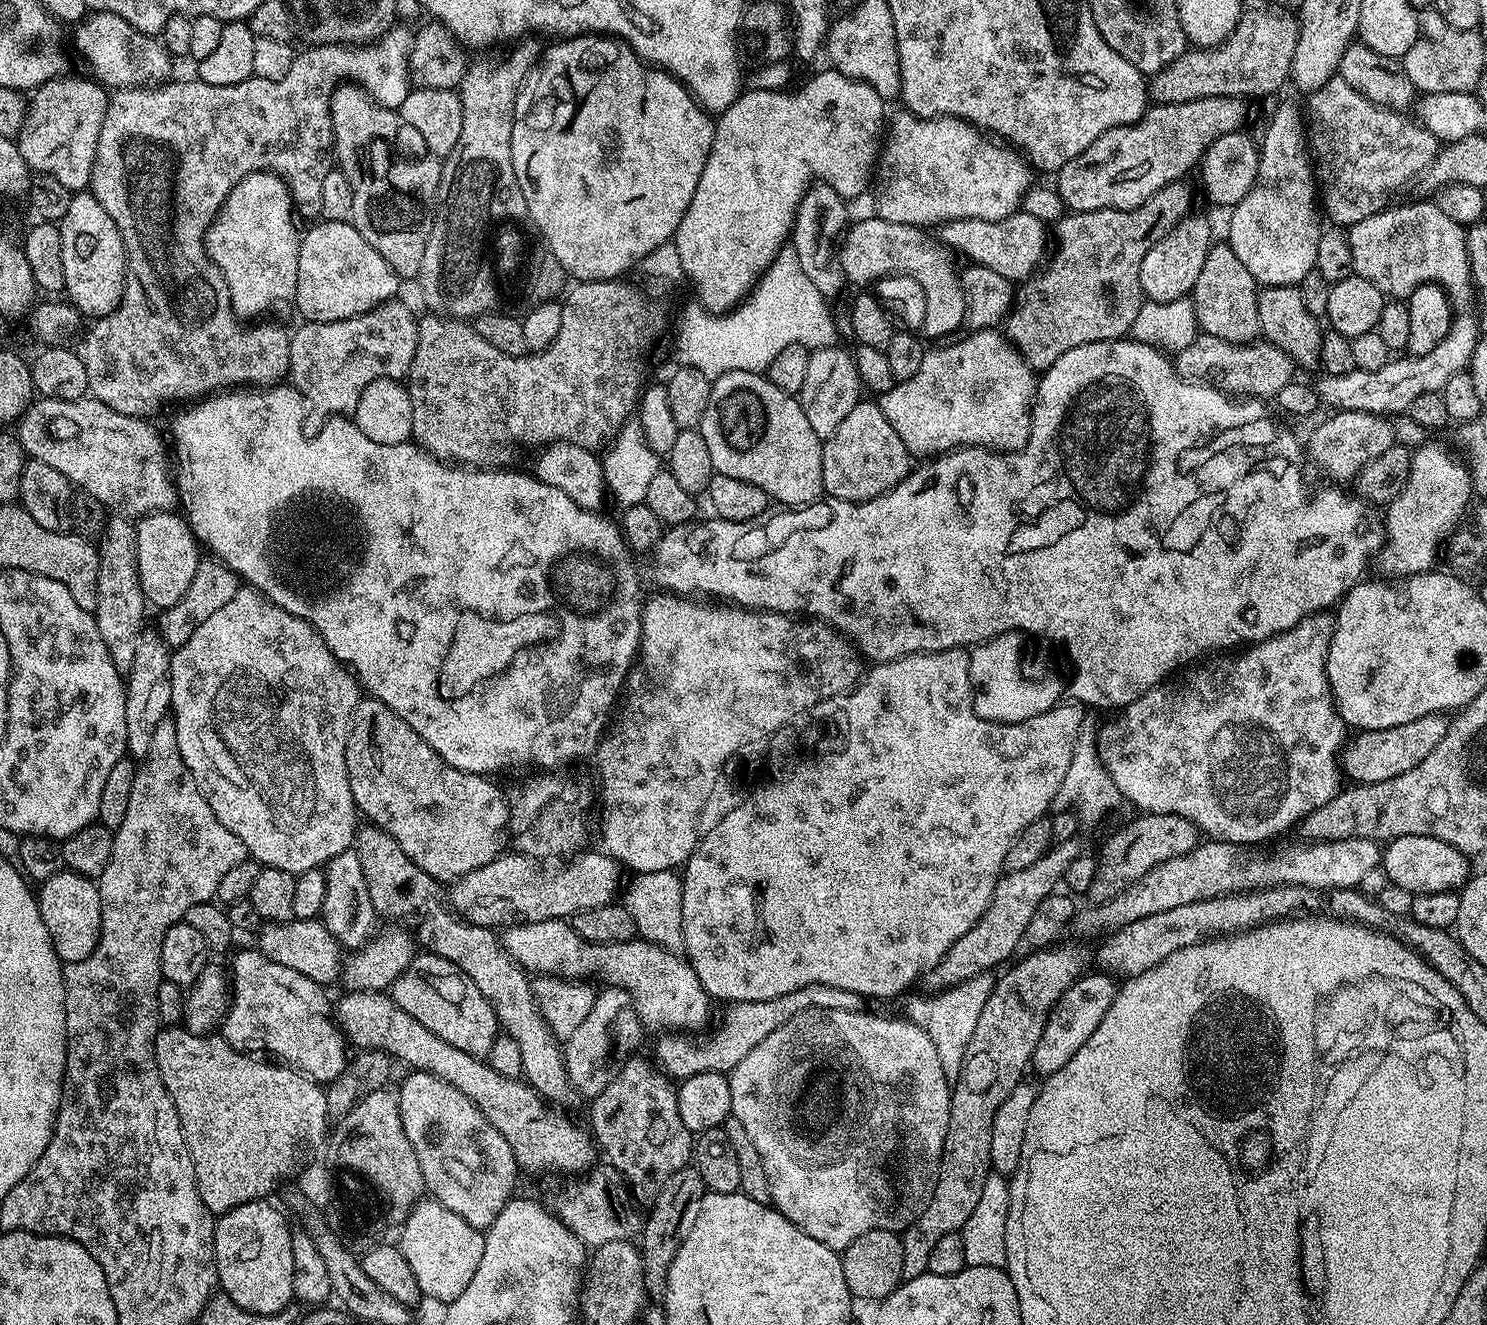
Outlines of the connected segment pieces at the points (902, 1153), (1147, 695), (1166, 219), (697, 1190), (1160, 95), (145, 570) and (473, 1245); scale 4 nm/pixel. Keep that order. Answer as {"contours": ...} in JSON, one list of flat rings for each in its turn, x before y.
{"contours":[[[807,1008,802,1014,790,1018,786,1026,778,1026,774,1034,769,1034,764,1041,758,1042,758,1046,754,1046,754,1050,750,1050,750,1054,746,1054,746,1058,742,1058,742,1062,738,1062,738,1066,733,1068,728,1076,732,1115,738,1118,738,1122,742,1122,746,1134,750,1134,750,1142,754,1142,754,1147,762,1158,762,1166,766,1166,772,1204,776,1211,790,1218,790,1222,810,1234,810,1238,818,1238,818,1242,837,1250,845,1249,859,1235,875,1228,903,1233,905,1228,909,1228,918,1219,922,1210,926,1210,934,1194,934,1186,938,1182,946,1130,950,1126,950,1081,946,1074,942,1074,938,1050,934,1050,930,1034,926,1034,926,1030,922,1030,907,1018,899,1019,871,1016,868,1010,851,1012]],[[1327,611,1305,616,1290,630,1279,632,1269,640,1262,640,1258,644,1245,647,1241,651,1244,652,1241,656,1232,656,1229,660,1216,658,1213,659,1216,660,1213,664,1201,663,1199,666,1189,667,1173,675,1164,683,1156,684,1150,690,1146,690,1125,708,1119,709,1113,715,1116,716,1113,720,1106,721,1104,725,1101,723,1096,734,1096,749,1114,786,1120,791,1121,797,1125,801,1128,799,1134,807,1140,808,1136,810,1141,813,1153,812,1154,814,1181,816,1189,820,1205,837,1216,842,1237,846,1260,844,1263,840,1270,840,1294,824,1299,825,1311,812,1318,810,1318,806,1326,806,1326,802,1330,802,1330,798,1334,798,1342,788,1338,755,1346,740,1346,735,1344,736,1346,725,1337,715,1336,707,1332,703,1332,692,1328,689,1328,675,1324,669,1333,623,1333,617]],[[1175,180,1162,186,1158,194,1150,194,1142,206,1130,210,1103,208,1093,212,1069,211,1054,224,1056,253,1052,261,1050,256,1039,271,1015,289,1014,306,1009,309,1002,324,1008,343,1015,347,1031,368,1043,370,1054,366,1054,362,1058,362,1066,350,1074,350,1074,346,1118,340,1131,333,1134,318,1138,318,1138,310,1142,310,1146,299,1140,281,1142,258,1146,258,1146,250,1150,250,1154,242,1165,236,1182,217,1189,215,1192,192,1186,185,1184,180]],[[685,1166,670,1174,666,1186,662,1186,662,1190,652,1201,650,1205,652,1213,646,1216,638,1236,644,1294,649,1301,659,1301,666,1294,666,1278,670,1270,670,1262,674,1262,674,1254,678,1254,678,1246,682,1246,686,1234,690,1234,690,1226,694,1226,705,1191,702,1174,698,1174,695,1166]],[[1250,8,1221,44,1186,50,1170,66,1155,73,1150,80,1151,99,1156,104,1185,104,1215,96,1249,98,1279,93,1292,74,1301,21,1280,8]],[[172,510,149,512,135,521,138,578,145,601,151,607,153,604,156,610,174,606,174,602,184,598,186,590,190,590,190,582,194,582,194,574,202,559,192,528,183,515,176,513,175,516,174,513]],[[422,1198,412,1207,399,1232,400,1253,414,1273,421,1297,441,1300,444,1306,454,1303,458,1294,470,1286,470,1278,474,1278,478,1262,482,1262,484,1232,470,1226,466,1218,458,1218,454,1210,446,1210,446,1206,431,1198]]]}

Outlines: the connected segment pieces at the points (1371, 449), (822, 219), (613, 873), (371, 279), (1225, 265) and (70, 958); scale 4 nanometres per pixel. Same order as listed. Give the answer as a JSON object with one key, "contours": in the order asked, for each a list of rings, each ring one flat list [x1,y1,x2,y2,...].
{"contours":[[[1339,410,1333,411,1331,413,1332,417,1329,420,1324,420,1320,425,1316,428,1316,433,1312,436,1312,448,1310,444,1310,452,1316,455,1317,460,1324,466,1325,470,1328,472,1333,472,1334,475,1337,476,1340,480,1348,480,1351,481,1353,477,1355,477,1356,473,1360,471,1360,467,1363,466,1366,462,1370,462,1370,458,1378,458,1378,454,1383,454,1385,450,1390,450,1390,446,1394,443,1397,443,1398,440,1398,428,1394,423,1391,424,1391,419,1388,416,1379,416,1378,414,1374,414,1373,412,1341,412]],[[816,182,799,197,795,208,796,225,792,232,790,228,790,247,798,254,798,262,802,262,802,274,806,274,806,278,810,278,814,286,818,286,825,298,833,298,832,296,846,288,838,255,838,241,843,237,849,223,845,197,836,193,830,185]],[[519,850,509,851,507,854,501,854,496,857,495,860,491,860,486,864,486,866,480,866,478,870,470,870,470,874,466,874,461,878,461,880,455,881,450,888,450,904,453,909,463,919,467,920,470,924,477,924,483,928,491,928,493,930,499,929,499,924,504,924,503,926,511,926,513,924,533,924,534,922,542,922,543,920,562,920,565,918,571,918,576,915,576,913,582,910,590,910,591,908,597,908,598,906,606,906,607,904,613,903,617,899,618,893,622,888,622,880,620,884,620,872,622,873,621,865,617,864,607,852,603,850,595,850,596,852,584,852,581,856,573,855,572,861,569,864,564,864,561,868,547,868,547,863,541,862,539,859,533,858]],[[321,219,307,233,303,233,298,254,298,286,294,307,304,315,308,322,338,322,346,318,354,318,358,314,366,314,380,304,386,304,397,295,396,287,402,284,396,271,358,234,358,230,348,220]],[[1216,242,1206,254,1206,263,1194,282,1190,299,1196,311,1199,331,1205,336,1246,344,1260,336,1258,322,1257,280,1227,242]],[[62,870,39,885,38,899,42,922,46,922,46,930,50,930,52,949,58,954,61,965,90,958,98,946,102,930,102,906,97,881,77,872]]]}

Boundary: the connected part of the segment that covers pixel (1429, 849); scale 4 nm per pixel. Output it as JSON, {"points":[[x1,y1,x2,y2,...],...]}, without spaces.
{"points":[[1410,834,1394,838,1387,841,1382,848,1382,872,1388,875,1387,883,1402,886,1402,890,1410,890,1413,896,1454,892,1463,888,1470,879,1468,864,1469,857,1463,852,1450,846,1448,842,1429,836]]}

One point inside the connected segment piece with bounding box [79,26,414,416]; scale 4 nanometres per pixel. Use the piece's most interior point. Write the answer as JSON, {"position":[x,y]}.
{"position":[168,157]}

